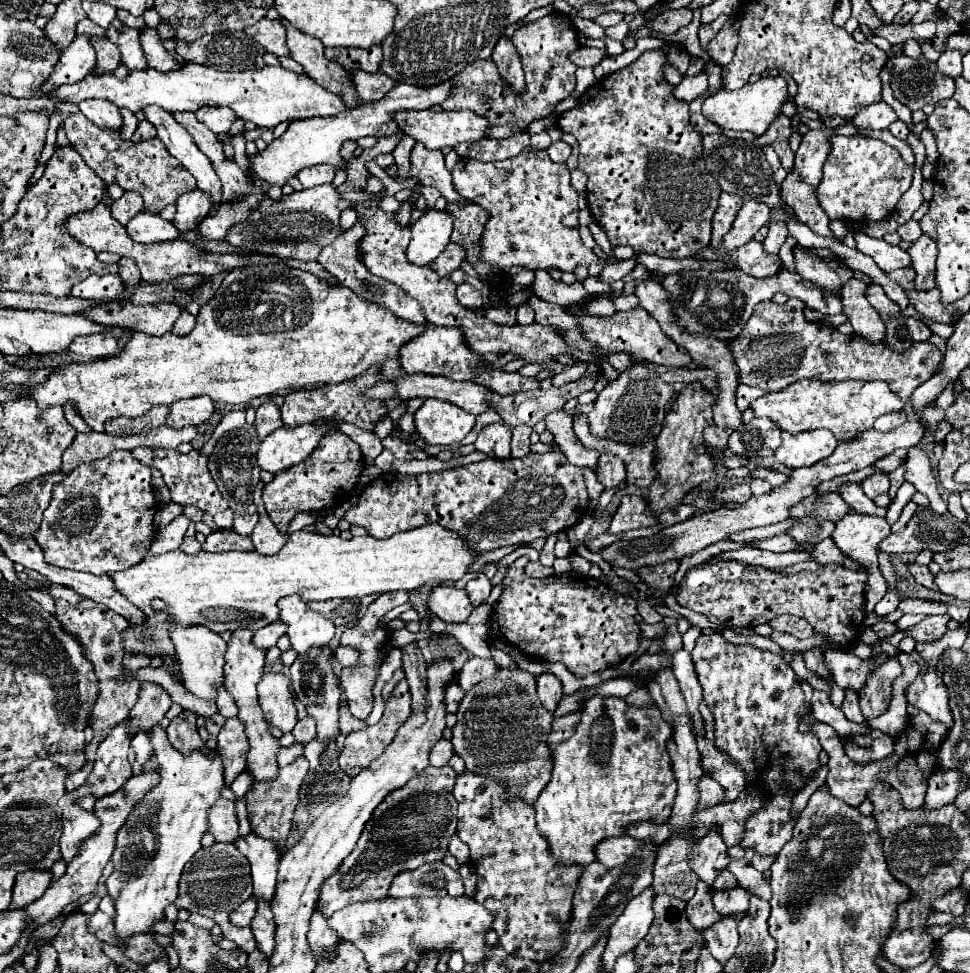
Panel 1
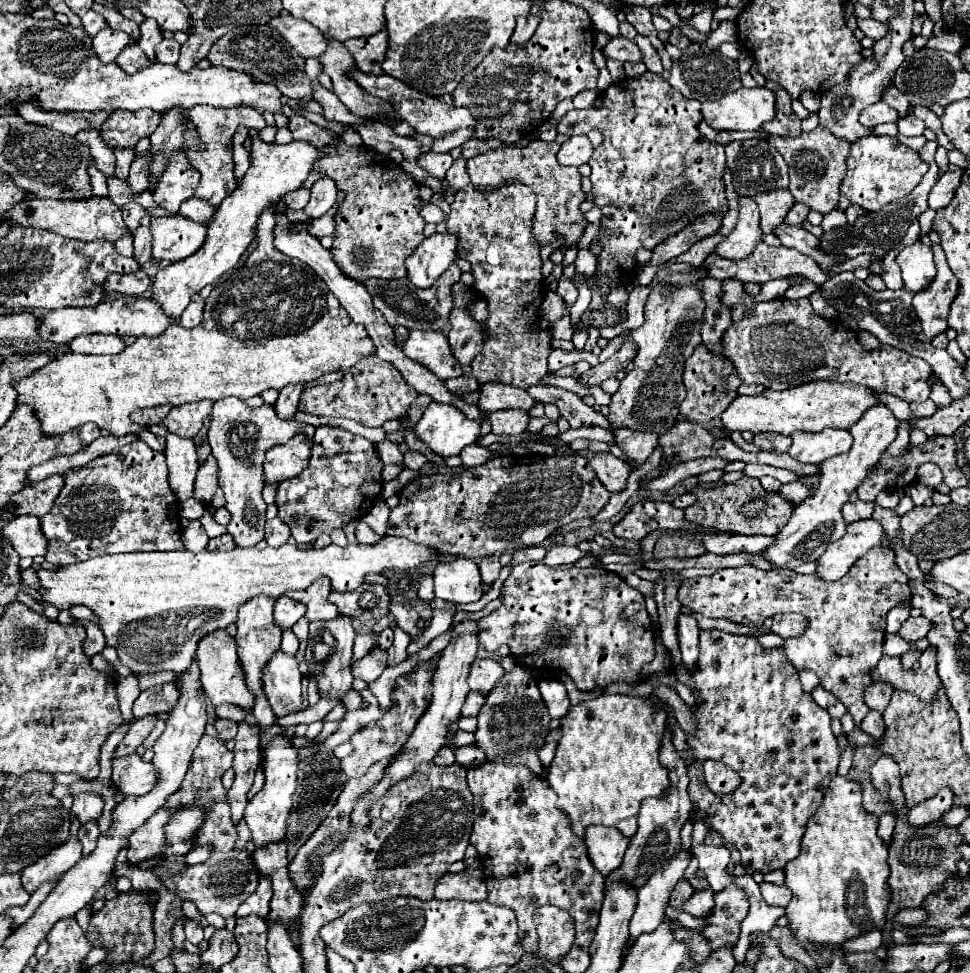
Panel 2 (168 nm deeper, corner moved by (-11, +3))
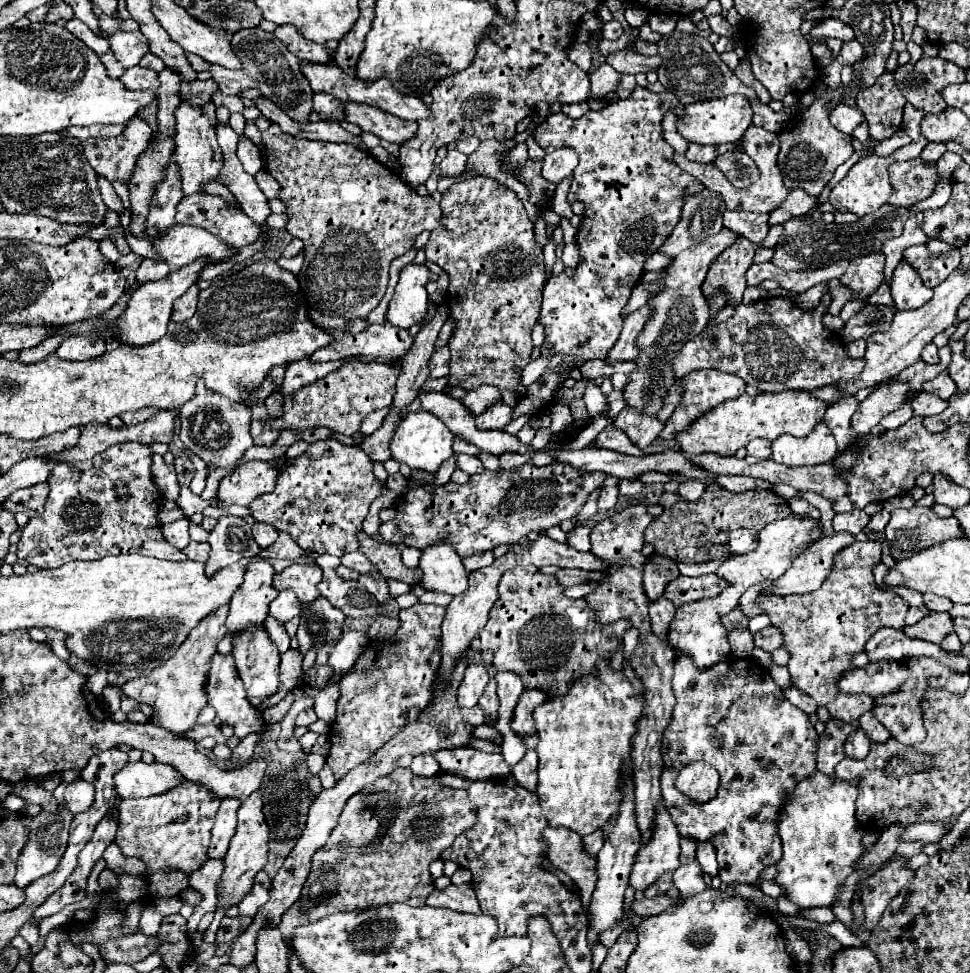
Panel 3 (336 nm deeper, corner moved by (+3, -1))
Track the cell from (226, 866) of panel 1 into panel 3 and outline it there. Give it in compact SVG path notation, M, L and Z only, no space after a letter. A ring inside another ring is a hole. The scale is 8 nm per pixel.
M112 843L104 851L104 861L106 861L106 867L112 869L116 875L126 874L134 877L142 877L148 874L144 862L136 858L126 857L116 843Z

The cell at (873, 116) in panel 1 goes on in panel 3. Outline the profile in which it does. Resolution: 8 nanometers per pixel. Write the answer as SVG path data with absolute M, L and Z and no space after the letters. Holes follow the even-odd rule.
M838 105L838 107L832 109L832 113L830 113L830 123L832 123L838 131L850 135L850 133L854 131L854 127L860 125L862 117L864 117L864 115L862 115L860 109L852 109L852 107L846 107L846 105Z

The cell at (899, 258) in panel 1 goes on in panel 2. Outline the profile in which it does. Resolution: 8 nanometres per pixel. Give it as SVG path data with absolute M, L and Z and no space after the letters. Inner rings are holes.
M920 241L904 247L896 255L896 263L902 269L904 287L912 293L922 291L932 279L934 279L934 261L932 261L932 249L928 245L922 245Z

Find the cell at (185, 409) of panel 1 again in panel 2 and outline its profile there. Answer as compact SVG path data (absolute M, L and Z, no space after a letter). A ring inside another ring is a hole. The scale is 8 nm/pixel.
M210 399L178 405L168 411L168 415L162 423L170 433L194 439L198 435L198 431L202 429L204 419L212 413L212 407L214 407L214 401L210 401Z

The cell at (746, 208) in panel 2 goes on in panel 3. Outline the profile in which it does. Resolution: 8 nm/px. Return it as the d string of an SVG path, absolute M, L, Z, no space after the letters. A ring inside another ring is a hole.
M740 237L732 247L728 247L712 265L702 285L706 299L712 299L718 293L728 293L726 307L736 307L742 303L742 293L746 289L746 271L752 265L756 243Z

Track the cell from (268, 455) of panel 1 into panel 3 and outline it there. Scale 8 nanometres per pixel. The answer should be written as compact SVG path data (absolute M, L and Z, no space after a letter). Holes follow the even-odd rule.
M276 459L272 463L250 461L234 469L230 475L222 477L216 491L220 507L230 507L234 503L250 505L256 497L274 491L276 477L280 473L278 463L284 463L284 459Z

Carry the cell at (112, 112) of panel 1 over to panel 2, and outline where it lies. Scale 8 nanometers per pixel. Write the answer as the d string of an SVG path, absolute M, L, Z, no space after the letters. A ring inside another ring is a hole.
M112 111L104 121L100 135L110 147L132 147L150 135L160 123L156 111Z

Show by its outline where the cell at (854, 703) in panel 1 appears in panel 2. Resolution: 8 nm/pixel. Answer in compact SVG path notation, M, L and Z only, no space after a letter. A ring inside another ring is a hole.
M868 711L868 715L864 717L862 721L862 731L880 739L884 735L884 719L882 719L882 713L878 711Z

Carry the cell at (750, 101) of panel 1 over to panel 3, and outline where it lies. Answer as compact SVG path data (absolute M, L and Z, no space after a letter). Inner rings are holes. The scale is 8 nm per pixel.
M728 95L724 99L712 99L704 103L692 103L684 107L684 113L676 121L678 133L698 145L722 145L722 143L736 143L744 131L752 125L752 107L748 99L742 95Z

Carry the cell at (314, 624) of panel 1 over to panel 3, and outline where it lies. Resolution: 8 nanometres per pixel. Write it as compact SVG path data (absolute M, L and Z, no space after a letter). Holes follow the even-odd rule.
M294 563L294 565L286 567L282 573L274 575L274 587L278 591L284 591L284 589L296 591L296 595L302 599L302 609L306 609L308 603L318 593L316 585L320 583L320 579L322 579L320 565L316 565L316 563L298 565L298 563Z

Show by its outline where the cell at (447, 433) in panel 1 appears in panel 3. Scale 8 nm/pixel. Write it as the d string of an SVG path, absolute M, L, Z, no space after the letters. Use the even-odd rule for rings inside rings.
M420 409L416 413L406 415L398 423L398 427L396 427L396 431L390 439L390 453L392 453L394 461L404 463L410 469L420 469L420 471L426 471L426 473L434 473L444 459L454 455L452 441L454 441L454 435L448 431L444 421L438 419L436 415Z

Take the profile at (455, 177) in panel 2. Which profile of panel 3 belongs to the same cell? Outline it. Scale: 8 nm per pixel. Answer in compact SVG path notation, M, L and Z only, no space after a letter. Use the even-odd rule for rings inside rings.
M458 149L448 151L448 155L440 163L442 175L460 175L466 167L466 161L468 161L468 157L464 153L460 153Z

